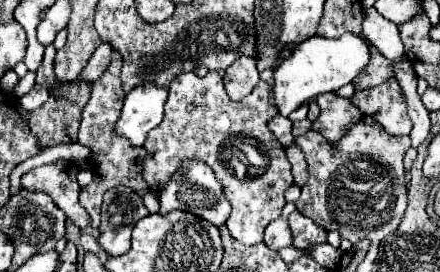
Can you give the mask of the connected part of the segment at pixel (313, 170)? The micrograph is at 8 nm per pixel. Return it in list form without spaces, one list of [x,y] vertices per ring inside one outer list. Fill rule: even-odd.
[[[365,115],[359,123],[367,123],[367,143],[339,141],[331,145],[313,129],[295,139],[295,145],[301,147],[309,163],[309,181],[301,187],[301,197],[295,207],[327,231],[339,231],[343,239],[371,239],[373,247],[377,247],[399,227],[407,207],[403,155],[411,147],[411,139],[389,135],[369,115]],[[385,161],[387,167],[377,167]]]

